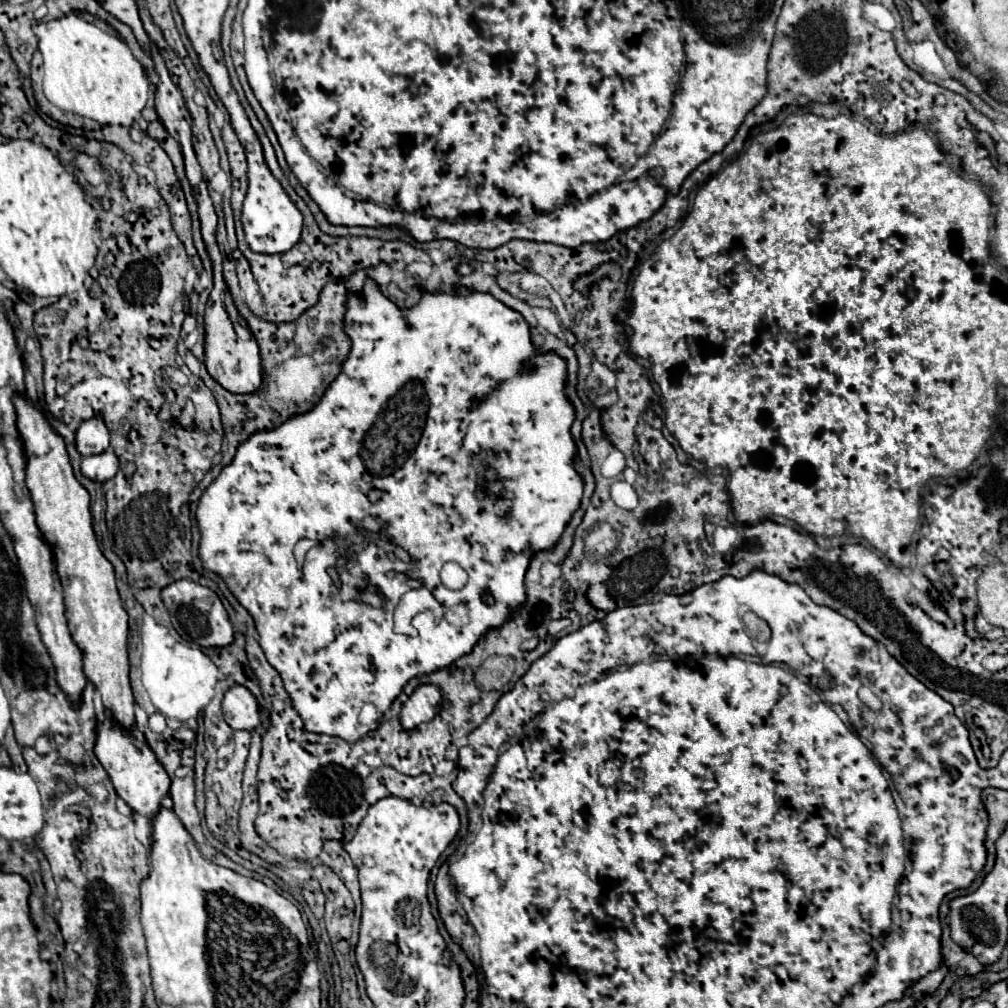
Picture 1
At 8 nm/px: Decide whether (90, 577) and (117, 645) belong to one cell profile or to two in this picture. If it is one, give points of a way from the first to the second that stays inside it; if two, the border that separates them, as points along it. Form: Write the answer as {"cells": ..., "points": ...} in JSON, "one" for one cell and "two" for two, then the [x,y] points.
{"cells":"one","points":[[99,603],[109,631]]}

